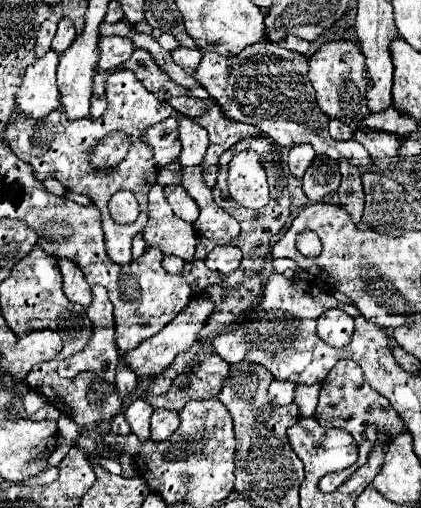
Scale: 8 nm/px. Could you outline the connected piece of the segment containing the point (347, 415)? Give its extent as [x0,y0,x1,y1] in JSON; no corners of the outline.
[314,360,404,492]

